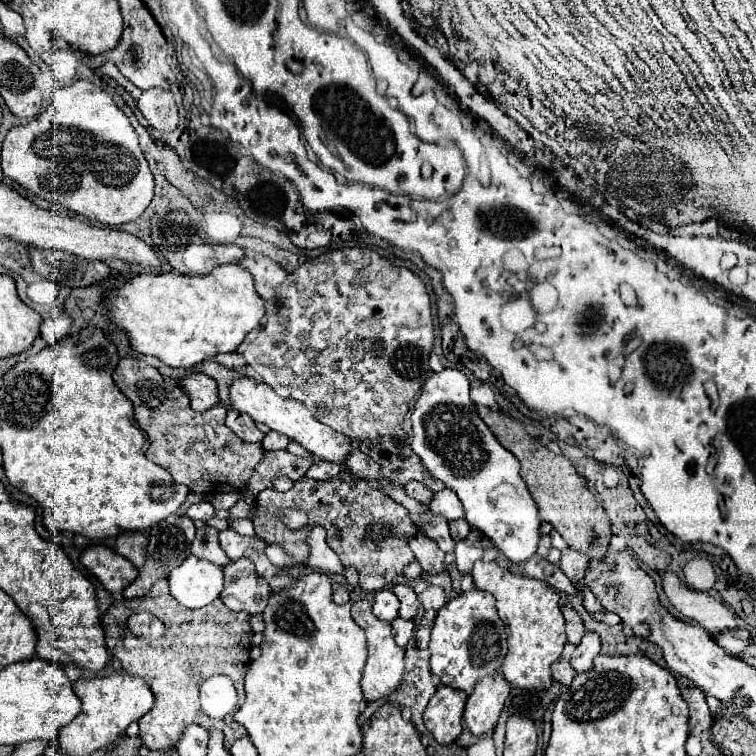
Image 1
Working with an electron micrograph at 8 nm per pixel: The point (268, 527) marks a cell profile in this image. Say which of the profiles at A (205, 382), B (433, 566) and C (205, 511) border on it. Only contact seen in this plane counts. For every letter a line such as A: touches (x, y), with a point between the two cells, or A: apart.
A: apart
B: touches (408, 543)
C: apart

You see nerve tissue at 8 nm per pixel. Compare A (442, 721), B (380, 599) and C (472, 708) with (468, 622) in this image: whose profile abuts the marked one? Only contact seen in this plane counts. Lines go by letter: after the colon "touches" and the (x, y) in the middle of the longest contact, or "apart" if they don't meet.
A: touches (453, 687)
B: apart
C: touches (482, 677)

